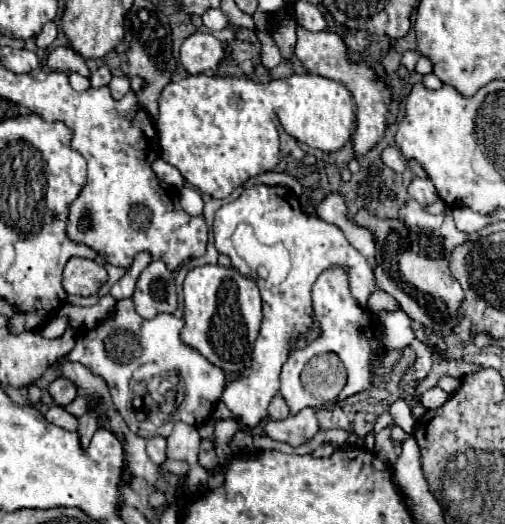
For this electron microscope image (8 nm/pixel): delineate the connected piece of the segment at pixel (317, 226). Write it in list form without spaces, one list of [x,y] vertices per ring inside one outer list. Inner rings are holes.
[[[254,185],[246,189],[236,201],[220,207],[214,219],[214,239],[216,239],[216,249],[232,259],[232,267],[238,269],[242,275],[254,277],[258,281],[260,290],[264,319],[260,335],[254,343],[250,373],[248,377],[238,377],[230,381],[220,399],[234,415],[242,417],[244,427],[252,427],[268,415],[268,403],[280,389],[280,369],[288,359],[290,339],[310,331],[312,325],[310,289],[318,279],[318,275],[334,267],[346,269],[350,291],[360,307],[366,307],[368,295],[376,289],[374,275],[368,261],[364,261],[364,255],[360,255],[344,239],[342,231],[322,221],[320,217],[308,217],[300,209],[298,197],[288,187]],[[240,223],[250,223],[262,245],[278,249],[276,267],[272,265],[270,269],[266,267],[250,269],[248,263],[236,255],[230,237]]]

